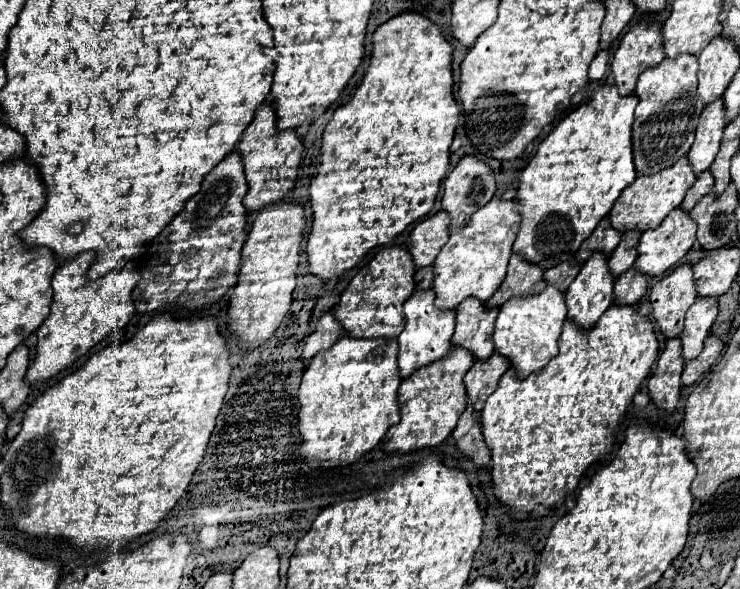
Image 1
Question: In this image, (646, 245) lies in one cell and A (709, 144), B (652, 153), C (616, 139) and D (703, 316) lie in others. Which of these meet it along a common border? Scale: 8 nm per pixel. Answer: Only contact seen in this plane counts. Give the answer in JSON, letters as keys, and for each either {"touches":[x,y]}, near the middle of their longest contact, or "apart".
{"A":"apart","B":"apart","C":"apart","D":"apart"}

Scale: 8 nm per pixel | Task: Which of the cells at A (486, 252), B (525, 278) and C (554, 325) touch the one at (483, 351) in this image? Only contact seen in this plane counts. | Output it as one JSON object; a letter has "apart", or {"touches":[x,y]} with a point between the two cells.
{"A":{"touches":[470,297]},"B":{"touches":[490,308]},"C":{"touches":[493,331]}}

